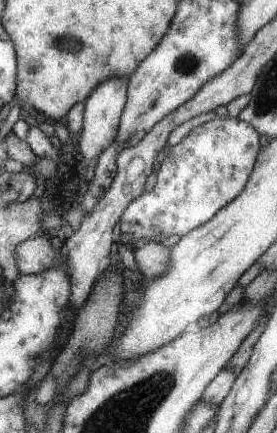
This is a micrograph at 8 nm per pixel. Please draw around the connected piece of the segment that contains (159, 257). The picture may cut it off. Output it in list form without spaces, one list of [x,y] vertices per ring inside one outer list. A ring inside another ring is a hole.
[[[151,241],[133,251],[138,270],[149,280],[166,274],[170,266],[171,247]]]

